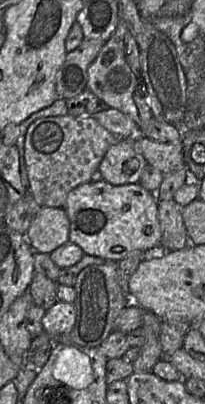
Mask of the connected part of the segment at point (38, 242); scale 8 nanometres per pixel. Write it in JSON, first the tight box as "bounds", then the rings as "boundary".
{"bounds":[26,206,69,254],"boundary":[[[42,206],[31,219],[26,235],[33,251],[50,254],[69,241],[69,233],[65,209]]]}

